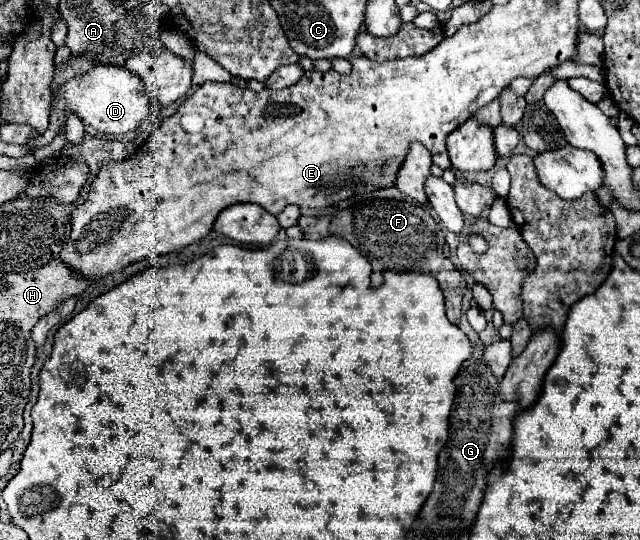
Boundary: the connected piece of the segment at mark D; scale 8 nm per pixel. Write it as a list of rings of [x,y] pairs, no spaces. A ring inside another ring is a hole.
[[[92,66],[86,74],[72,78],[58,90],[58,96],[52,100],[52,116],[46,134],[38,140],[36,148],[52,142],[58,126],[64,126],[66,110],[74,110],[84,122],[106,134],[126,134],[136,130],[152,114],[152,98],[144,88],[144,80],[124,66]]]

